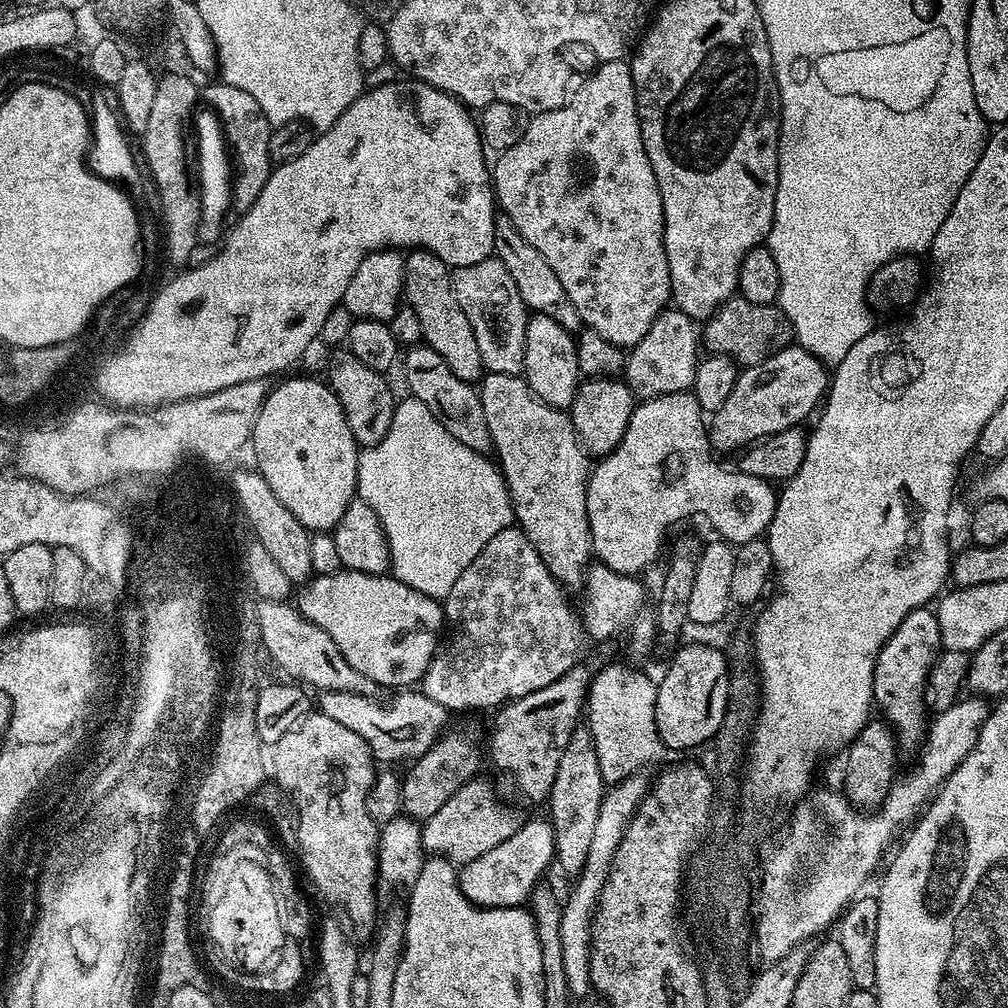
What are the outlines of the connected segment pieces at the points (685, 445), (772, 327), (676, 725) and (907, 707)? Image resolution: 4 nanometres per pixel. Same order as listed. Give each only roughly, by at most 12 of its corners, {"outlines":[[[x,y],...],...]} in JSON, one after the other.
{"outlines":[[[691,390],[637,403],[588,477],[595,559],[639,577],[699,512],[761,539],[777,489],[715,458]],[[720,305],[702,328],[703,347],[740,366],[789,347],[779,307]],[[677,647],[657,688],[665,749],[707,745],[728,701],[728,657]],[[915,608],[876,659],[872,699],[901,745],[926,735],[924,687],[942,651]]]}

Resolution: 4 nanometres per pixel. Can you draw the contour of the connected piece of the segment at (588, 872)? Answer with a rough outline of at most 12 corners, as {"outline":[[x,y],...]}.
{"outline":[[638,771],[604,793],[590,854],[560,909],[569,997],[593,991],[592,917],[650,787]]}

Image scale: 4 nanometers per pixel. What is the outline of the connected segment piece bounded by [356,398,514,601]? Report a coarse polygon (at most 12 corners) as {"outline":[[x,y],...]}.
{"outline":[[422,402],[356,458],[391,575],[443,601],[498,530],[504,476]]}

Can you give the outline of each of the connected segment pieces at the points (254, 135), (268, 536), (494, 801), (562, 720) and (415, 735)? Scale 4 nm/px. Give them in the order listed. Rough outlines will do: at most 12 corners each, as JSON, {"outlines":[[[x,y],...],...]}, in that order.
{"outlines":[[[223,82],[203,85],[234,161],[232,205],[254,206],[270,178],[262,106]],[[259,470],[231,474],[247,527],[286,578],[307,581],[309,529]],[[473,778],[421,827],[425,853],[463,866],[522,827]],[[593,669],[495,713],[492,764],[526,799],[552,793]],[[420,690],[389,704],[320,692],[326,718],[354,730],[377,761],[426,754],[448,709]]]}

